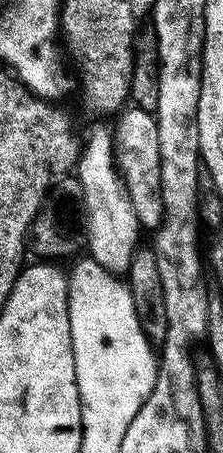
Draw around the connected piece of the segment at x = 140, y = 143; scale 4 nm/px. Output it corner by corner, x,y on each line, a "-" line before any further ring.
129,107
117,119
117,129
115,125
112,130
113,143
117,154
117,169
121,173
121,178
125,181
129,198
133,200
139,223
146,230
156,231
161,226
161,220
163,219
157,118
150,110

